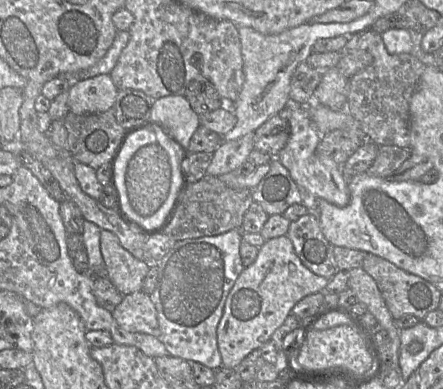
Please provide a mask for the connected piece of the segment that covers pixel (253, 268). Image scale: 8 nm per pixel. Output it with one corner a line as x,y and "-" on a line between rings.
287,235
265,240
255,261
244,267
226,298
216,332
222,366
235,369
252,351
260,349
293,307
308,295
325,292
328,281
301,262

